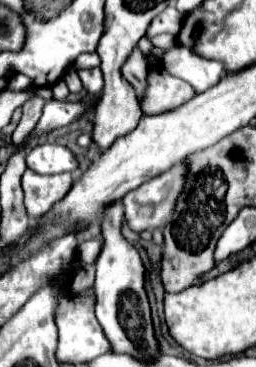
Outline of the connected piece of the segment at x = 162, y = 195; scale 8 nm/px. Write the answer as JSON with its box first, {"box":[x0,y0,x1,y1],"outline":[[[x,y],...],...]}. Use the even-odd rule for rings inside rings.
{"box":[123,162,185,232],"outline":[[[181,162],[141,184],[139,188],[127,192],[123,196],[125,222],[135,232],[157,228],[163,220],[167,220],[167,216],[171,216],[175,200],[183,188],[183,180],[185,168]]]}

